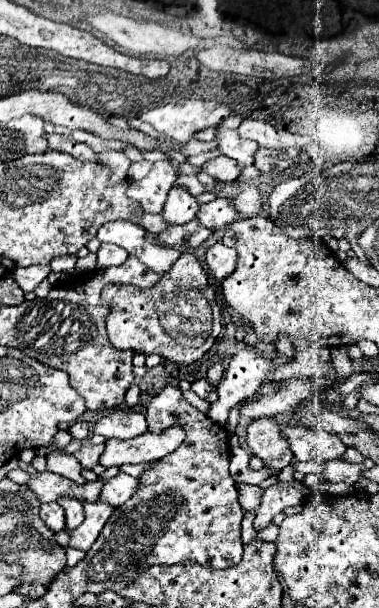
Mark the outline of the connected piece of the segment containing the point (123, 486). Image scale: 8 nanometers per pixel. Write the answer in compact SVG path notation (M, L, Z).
M117 474L115 478L103 484L97 502L107 502L109 506L117 508L123 502L127 502L135 494L135 490L137 490L137 478L127 474Z

